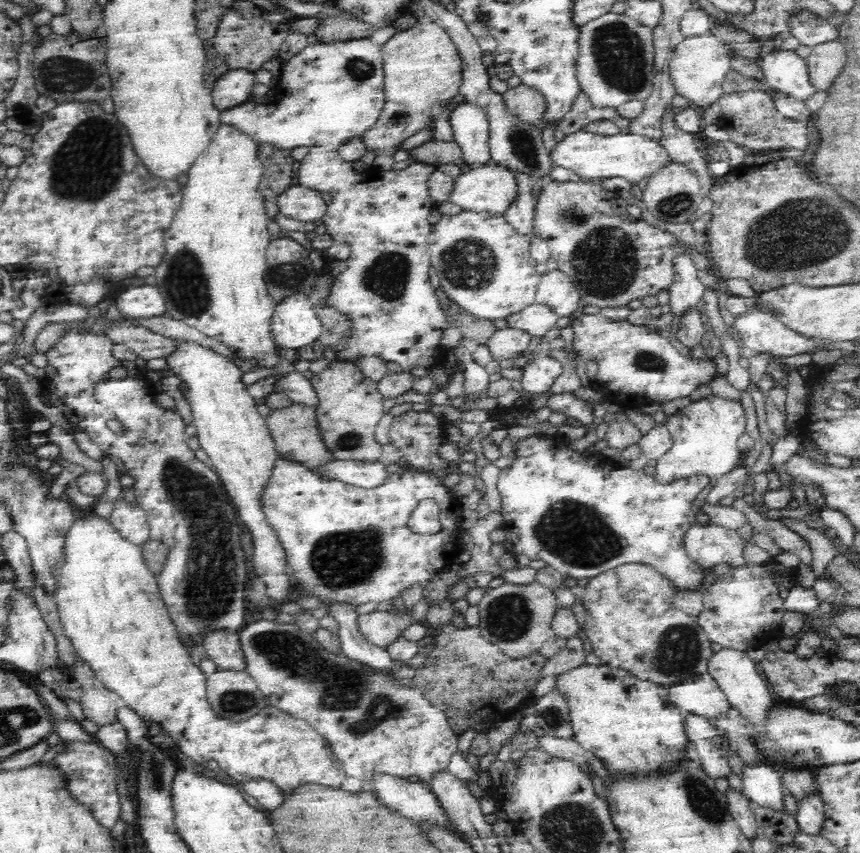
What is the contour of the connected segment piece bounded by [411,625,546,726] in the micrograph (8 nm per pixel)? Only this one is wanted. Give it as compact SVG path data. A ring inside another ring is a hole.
M464 626L464 628L455 628L454 632L440 632L434 637L435 647L433 652L427 656L427 660L422 666L415 670L415 676L411 678L412 685L418 685L424 691L426 701L432 703L432 706L440 707L447 717L460 724L464 716L468 718L471 712L482 710L488 704L498 704L498 712L506 712L508 708L521 707L525 702L532 701L534 689L539 681L537 674L539 668L545 663L546 658L538 653L528 656L526 660L512 661L500 653L500 649L481 637L477 626Z

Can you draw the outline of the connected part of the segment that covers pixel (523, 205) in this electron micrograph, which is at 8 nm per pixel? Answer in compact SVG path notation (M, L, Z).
M513 172L519 184L519 197L512 202L506 210L504 218L512 226L514 232L520 236L529 235L533 231L533 220L535 216L535 204L532 202L534 195L534 181L522 172Z

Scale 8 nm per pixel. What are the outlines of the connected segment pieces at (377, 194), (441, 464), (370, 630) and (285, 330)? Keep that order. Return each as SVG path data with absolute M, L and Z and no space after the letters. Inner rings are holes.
M321 146L308 147L307 150L308 152L306 152L306 156L300 160L300 168L298 168L298 172L296 172L296 177L298 177L300 181L299 184L322 194L329 194L328 205L325 206L321 216L322 222L324 222L323 224L326 226L326 232L331 234L336 242L348 242L348 244L350 244L350 256L346 259L346 270L332 278L332 286L320 302L322 306L340 313L345 320L349 322L349 330L336 350L337 360L342 362L355 362L356 360L362 360L362 358L376 357L384 362L397 362L404 372L410 373L412 367L424 367L430 370L430 368L436 364L435 362L438 360L438 356L445 350L440 340L444 330L450 326L444 314L443 306L440 305L440 298L438 298L436 289L430 284L430 274L428 274L428 272L430 272L431 258L427 251L427 238L431 231L431 224L428 223L426 217L432 208L436 206L429 195L428 180L438 166L420 162L412 163L403 169L388 170L388 172L381 171L376 167L361 169L351 162L342 160L337 150L333 151Z
M410 410L405 414L394 417L388 430L390 444L400 449L401 458L411 468L443 477L449 472L456 471L455 463L441 456L441 449L447 440L444 428L448 427L449 424L445 422L444 418L434 416L432 412L416 412L416 410Z
M396 601L389 611L374 611L362 614L358 626L362 636L377 648L386 650L390 644L398 642L404 632L414 626L416 620L401 602Z
M293 291L276 303L272 316L272 337L282 348L298 348L314 342L323 331L308 291Z

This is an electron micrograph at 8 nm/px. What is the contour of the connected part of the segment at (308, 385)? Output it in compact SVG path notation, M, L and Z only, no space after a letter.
M289 372L274 384L274 392L285 394L293 403L308 406L314 411L319 408L320 400L311 380L306 380L304 374Z

